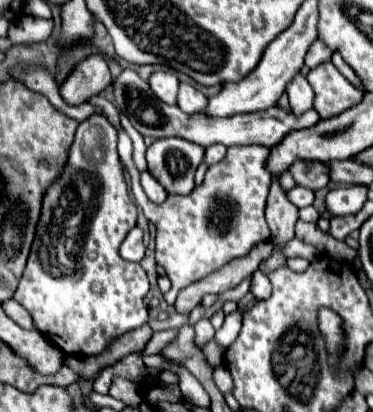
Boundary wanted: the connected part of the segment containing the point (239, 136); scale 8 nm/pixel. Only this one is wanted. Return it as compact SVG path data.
M125 69L121 71L121 75L117 77L117 81L113 83L115 89L115 105L121 113L127 115L127 119L131 121L131 125L143 135L143 137L151 137L151 139L163 139L163 137L183 137L191 143L197 143L201 147L209 147L215 143L221 143L225 147L231 145L265 145L265 147L275 147L281 143L281 139L285 139L285 135L289 135L291 131L299 131L299 129L309 129L311 125L315 125L319 121L319 115L315 109L303 113L303 115L295 115L289 109L281 109L281 107L271 107L259 113L243 113L243 115L233 115L227 119L219 119L219 117L205 117L205 115L187 115L183 111L179 111L177 105L167 105L161 99L157 99L157 95L151 91L149 83L143 81L135 71Z

